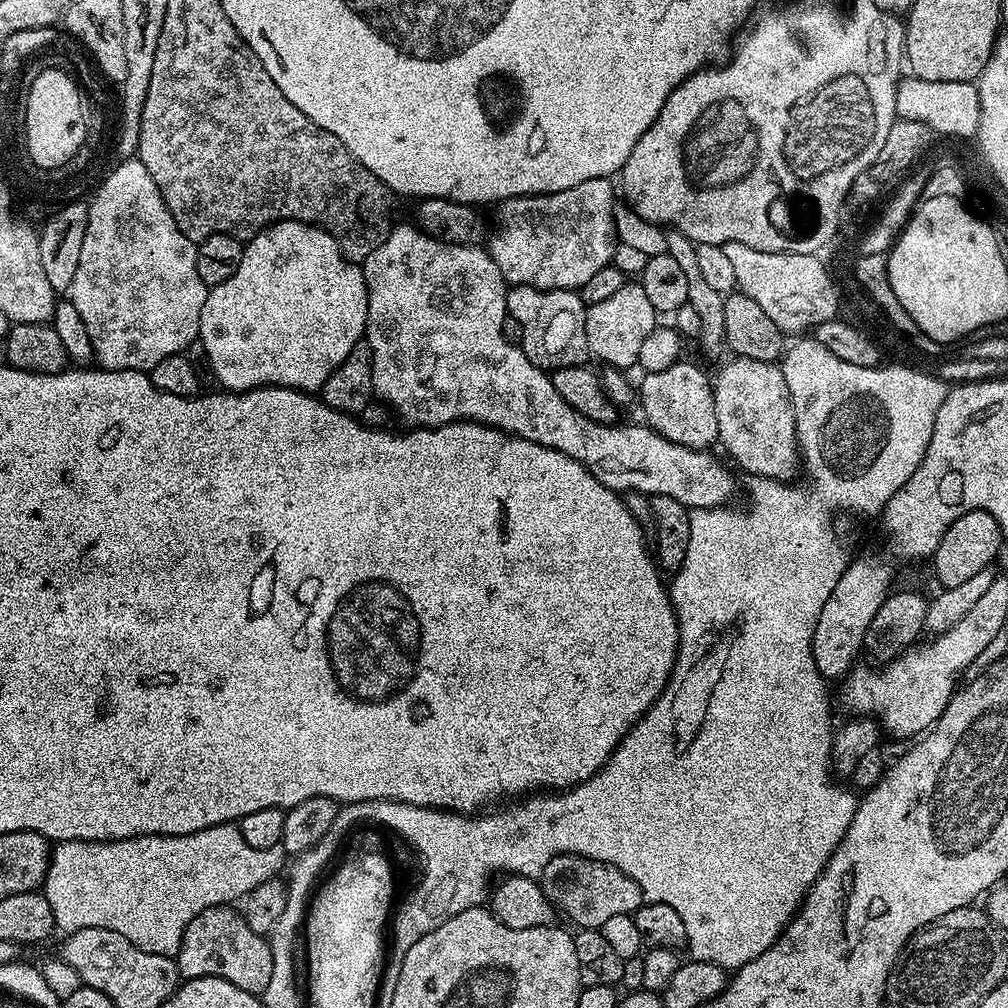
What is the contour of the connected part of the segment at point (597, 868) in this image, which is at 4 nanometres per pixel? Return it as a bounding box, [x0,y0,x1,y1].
[538,856,645,930]

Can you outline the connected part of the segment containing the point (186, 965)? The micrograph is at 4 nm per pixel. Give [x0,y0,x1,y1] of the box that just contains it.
[174,906,274,997]

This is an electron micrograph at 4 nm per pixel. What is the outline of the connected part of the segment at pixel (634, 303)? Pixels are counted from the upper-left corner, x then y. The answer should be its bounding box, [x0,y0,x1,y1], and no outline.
[586,282,658,370]

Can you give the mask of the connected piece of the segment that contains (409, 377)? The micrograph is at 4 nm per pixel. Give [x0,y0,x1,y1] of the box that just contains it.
[362,223,736,510]

